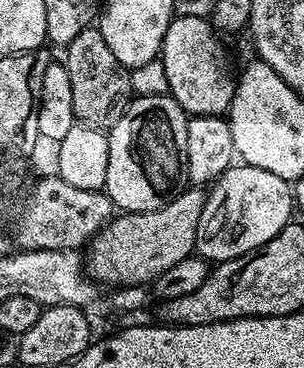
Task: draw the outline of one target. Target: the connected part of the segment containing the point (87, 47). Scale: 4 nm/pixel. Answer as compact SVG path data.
M97 28L83 30L79 36L65 48L65 65L69 72L69 81L73 83L73 112L82 125L95 126L104 132L125 116L127 107L133 101L131 92L131 71L113 56L105 36Z

